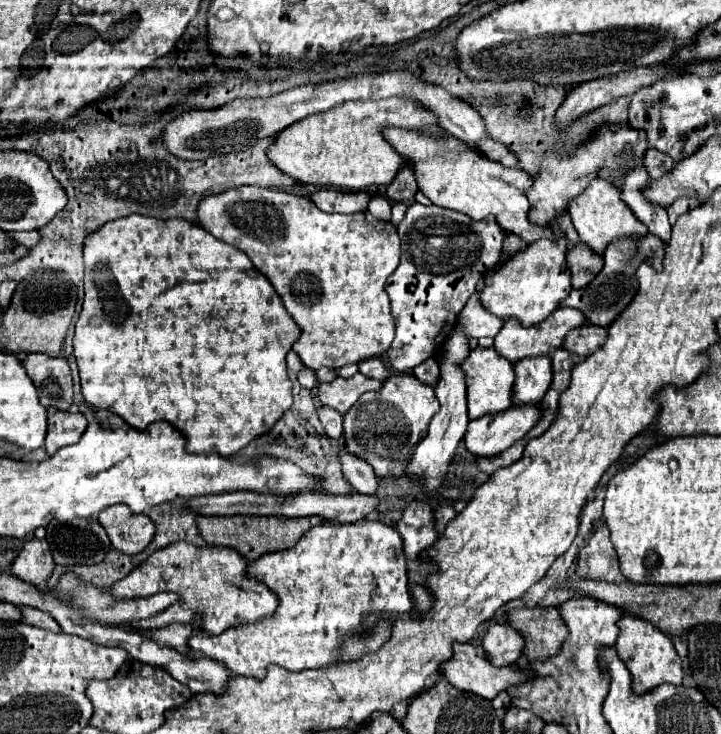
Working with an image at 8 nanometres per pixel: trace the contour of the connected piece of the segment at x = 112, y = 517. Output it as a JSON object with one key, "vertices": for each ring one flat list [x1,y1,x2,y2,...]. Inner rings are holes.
{"vertices":[[124,505,104,509,98,521,108,531,112,547,126,555,144,551,156,533,156,527,148,515,136,515]]}

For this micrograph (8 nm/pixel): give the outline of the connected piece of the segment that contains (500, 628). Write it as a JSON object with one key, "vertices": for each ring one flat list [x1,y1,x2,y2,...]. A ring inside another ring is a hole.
{"vertices":[[494,623,482,637,482,647,484,647,484,657,492,665,504,667,520,659,524,649,524,639,520,639,516,629,510,629,504,623]]}

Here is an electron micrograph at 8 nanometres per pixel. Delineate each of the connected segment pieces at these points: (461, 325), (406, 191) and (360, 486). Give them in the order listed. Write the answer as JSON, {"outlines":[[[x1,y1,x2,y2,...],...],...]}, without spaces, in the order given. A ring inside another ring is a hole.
{"outlines":[[[474,293,468,299,464,311,460,313,456,329,464,331,474,339,480,339,480,337,496,337,502,325,504,325,504,319,492,315,490,311,484,311,484,307,480,307,478,293]],[[406,165,396,175,396,179,386,187,386,195,392,201,410,201,410,199,414,199,416,191,418,191,418,183,414,177,414,169,410,165]],[[342,449,342,467,344,467,344,475,346,479,352,483,352,487,356,491,360,491,362,495,375,494,379,479,376,477,376,473,372,471,372,467,368,467,368,463,362,463,362,459,352,459,352,455,348,455]]]}

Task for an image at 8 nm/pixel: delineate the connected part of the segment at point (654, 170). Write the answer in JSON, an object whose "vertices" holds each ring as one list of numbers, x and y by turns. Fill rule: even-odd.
{"vertices":[[648,149,648,155,644,157,644,165,648,167,648,173,650,173,652,179,660,179,660,177,666,175,668,171,672,171,674,161,672,161,672,157,664,155,662,151]]}

